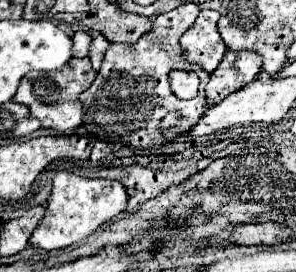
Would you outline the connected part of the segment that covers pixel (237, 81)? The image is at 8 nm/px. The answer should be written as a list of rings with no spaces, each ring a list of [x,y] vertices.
[[[227,51],[225,59],[217,67],[217,71],[211,73],[211,79],[207,83],[207,103],[215,105],[229,93],[239,91],[241,87],[251,83],[259,71],[261,55],[257,55],[255,51]]]

